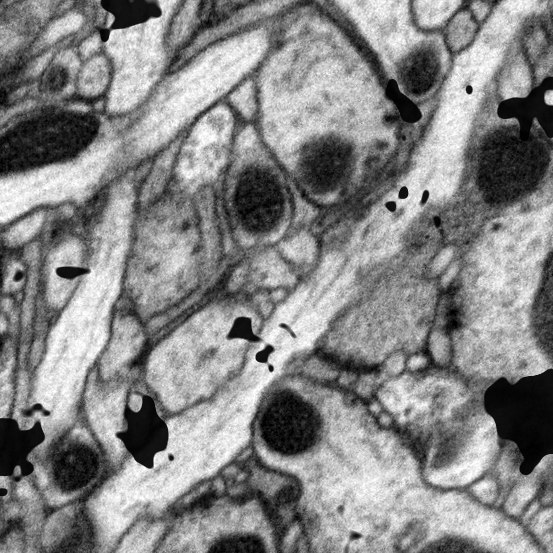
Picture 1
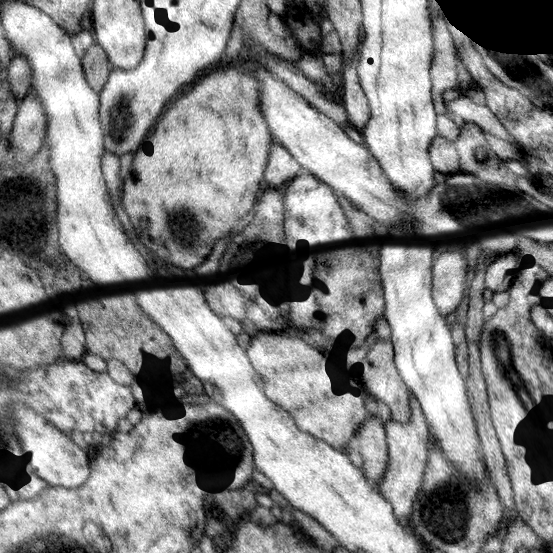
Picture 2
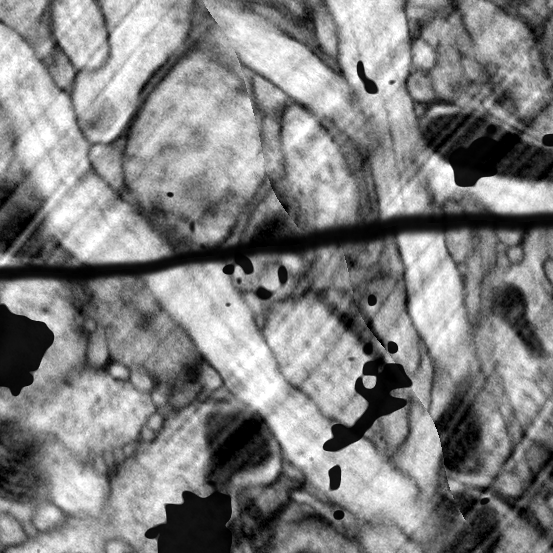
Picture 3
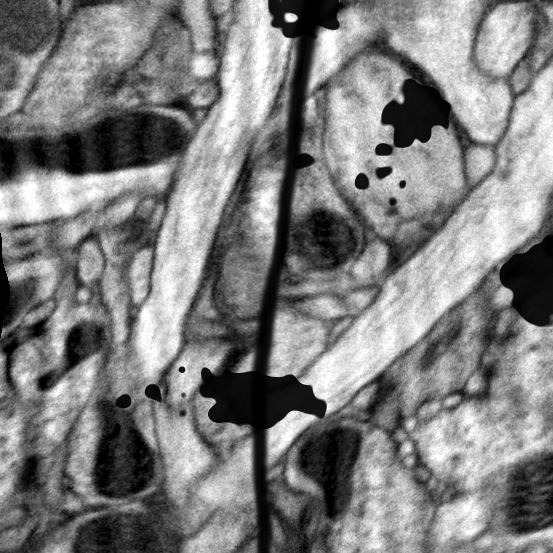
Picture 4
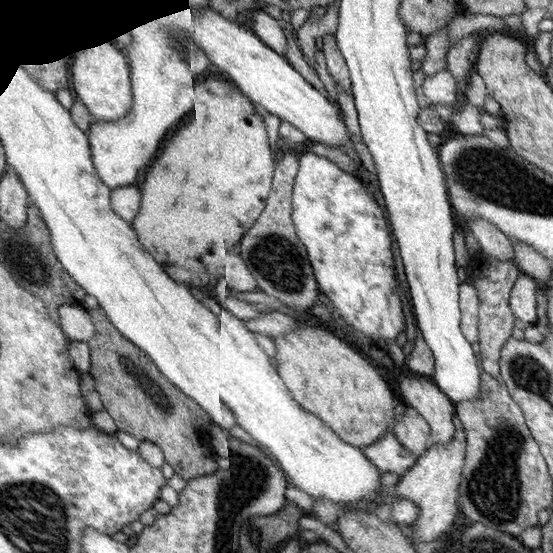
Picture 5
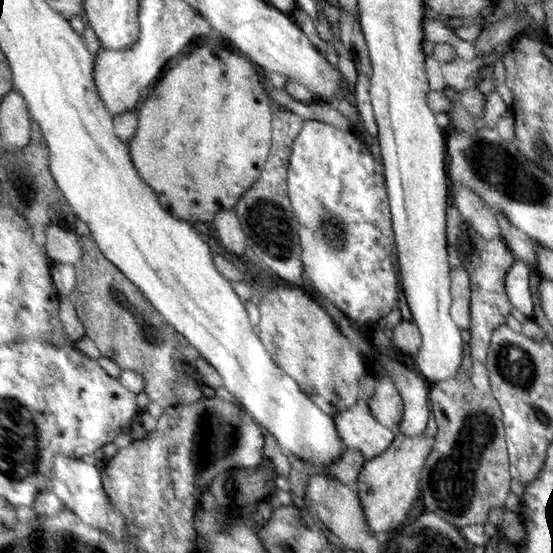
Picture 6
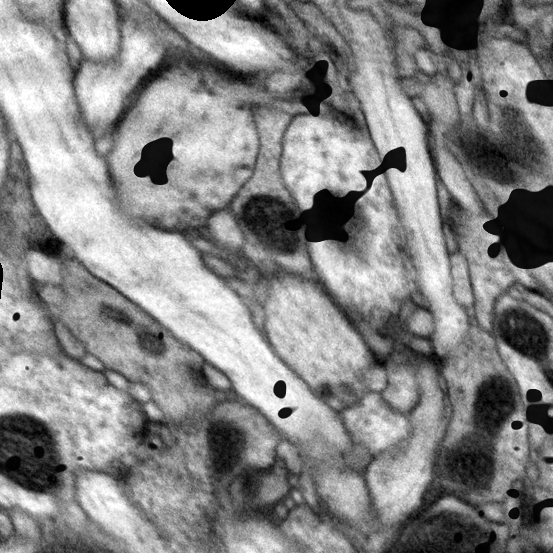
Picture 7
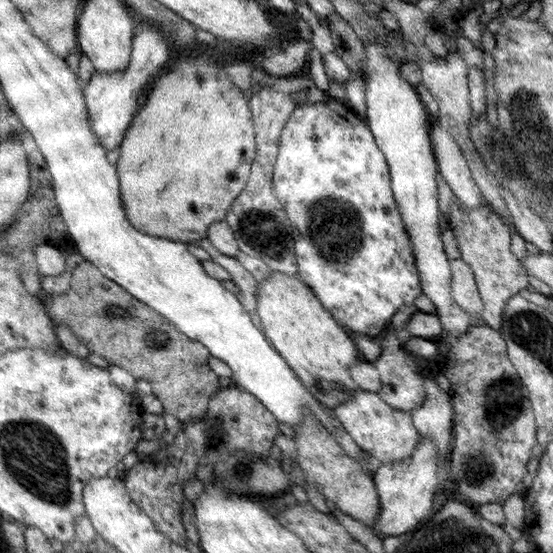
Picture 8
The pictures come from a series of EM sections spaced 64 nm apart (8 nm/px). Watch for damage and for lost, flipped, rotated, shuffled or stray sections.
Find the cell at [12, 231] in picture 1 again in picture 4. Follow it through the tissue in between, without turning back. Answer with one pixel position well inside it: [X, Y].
[124, 209]

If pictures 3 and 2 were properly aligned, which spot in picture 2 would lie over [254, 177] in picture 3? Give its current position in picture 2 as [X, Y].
[233, 213]

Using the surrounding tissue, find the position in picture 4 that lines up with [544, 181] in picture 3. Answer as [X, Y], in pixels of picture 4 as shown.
[57, 171]

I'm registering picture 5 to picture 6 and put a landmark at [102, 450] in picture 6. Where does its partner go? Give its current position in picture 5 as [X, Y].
[133, 530]

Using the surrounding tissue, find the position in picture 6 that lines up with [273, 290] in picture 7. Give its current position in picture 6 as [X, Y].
[267, 292]

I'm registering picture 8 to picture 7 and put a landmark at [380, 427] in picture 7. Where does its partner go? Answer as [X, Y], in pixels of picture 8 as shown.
[382, 429]

